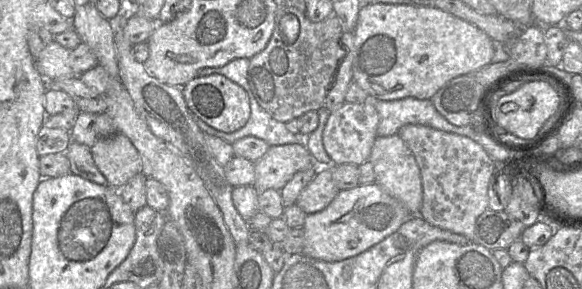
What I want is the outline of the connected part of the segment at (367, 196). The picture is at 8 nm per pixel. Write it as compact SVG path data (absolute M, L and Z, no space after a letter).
M377 183L339 191L325 209L306 215L301 254L325 262L357 256L396 232L412 216L399 200L387 194Z

